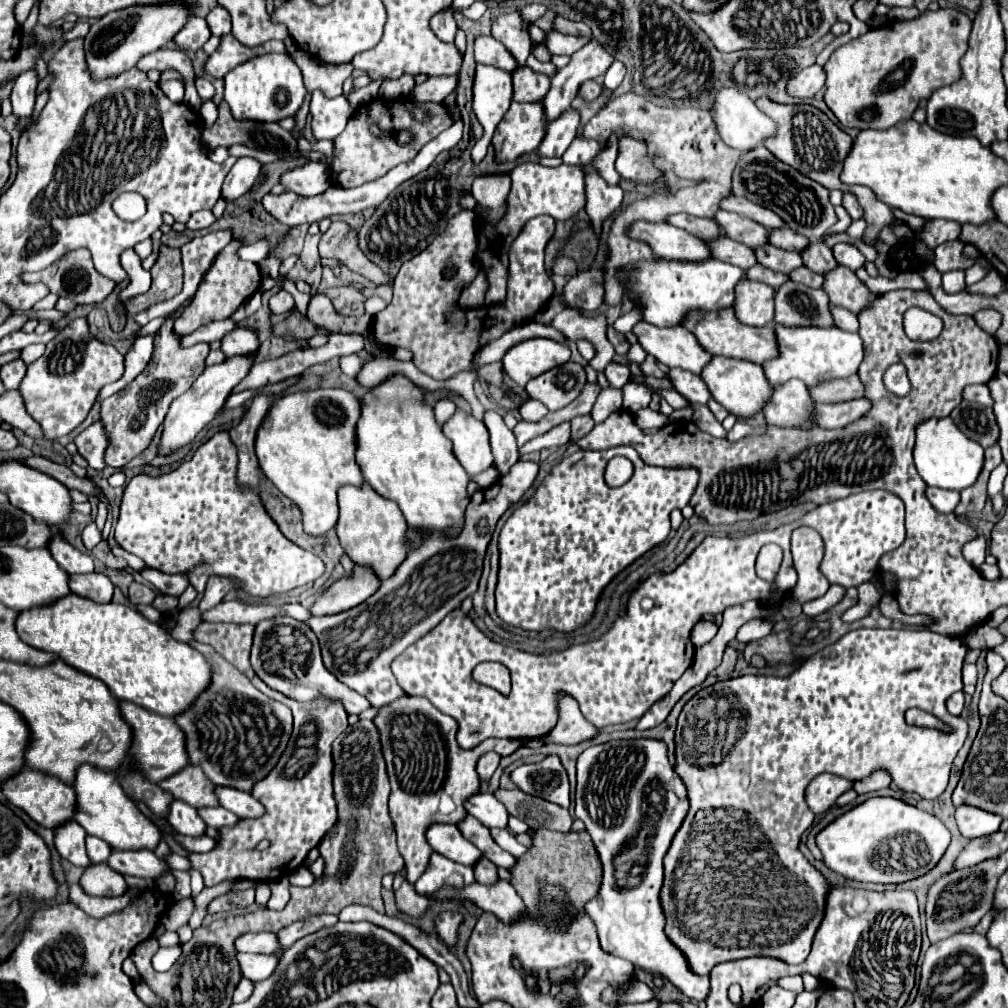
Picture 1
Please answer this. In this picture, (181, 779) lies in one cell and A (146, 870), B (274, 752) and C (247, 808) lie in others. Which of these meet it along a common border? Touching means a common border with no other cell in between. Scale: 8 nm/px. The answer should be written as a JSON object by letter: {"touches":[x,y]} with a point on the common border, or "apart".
{"A":"apart","B":{"touches":[203,772]},"C":{"touches":[215,795]}}

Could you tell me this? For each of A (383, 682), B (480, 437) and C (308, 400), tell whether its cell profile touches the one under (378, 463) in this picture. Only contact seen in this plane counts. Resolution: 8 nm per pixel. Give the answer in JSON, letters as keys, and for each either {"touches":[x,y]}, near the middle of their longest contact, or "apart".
{"A":{"touches":[463,520]},"B":{"touches":[455,456]},"C":{"touches":[355,442]}}

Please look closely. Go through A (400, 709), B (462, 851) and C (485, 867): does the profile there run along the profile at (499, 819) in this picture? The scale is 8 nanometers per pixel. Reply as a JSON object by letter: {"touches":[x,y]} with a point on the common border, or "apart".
{"A":{"touches":[466,799]},"B":"apart","C":"apart"}

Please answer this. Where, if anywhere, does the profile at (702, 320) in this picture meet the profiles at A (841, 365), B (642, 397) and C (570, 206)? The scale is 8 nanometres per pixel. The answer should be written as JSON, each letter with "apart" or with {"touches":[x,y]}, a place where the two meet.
{"A":{"touches":[776,346]},"B":"apart","C":"apart"}

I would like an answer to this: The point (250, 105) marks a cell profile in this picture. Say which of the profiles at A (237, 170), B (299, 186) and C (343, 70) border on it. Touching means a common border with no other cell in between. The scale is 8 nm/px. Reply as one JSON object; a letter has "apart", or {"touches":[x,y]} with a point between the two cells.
{"A":"apart","B":"apart","C":{"touches":[301,73]}}

